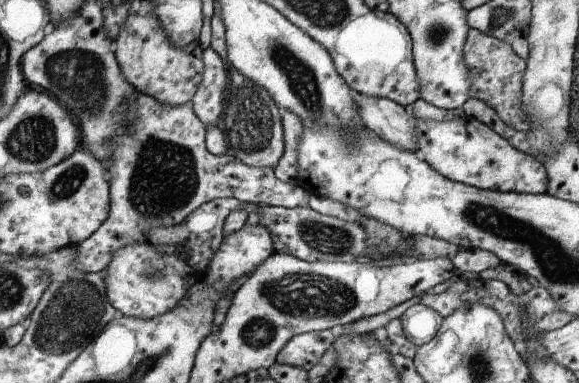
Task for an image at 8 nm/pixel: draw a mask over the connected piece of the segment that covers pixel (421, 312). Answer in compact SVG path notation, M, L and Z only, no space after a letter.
M421 302L409 307L400 316L405 337L417 348L429 343L436 336L442 319L442 315L436 309Z

